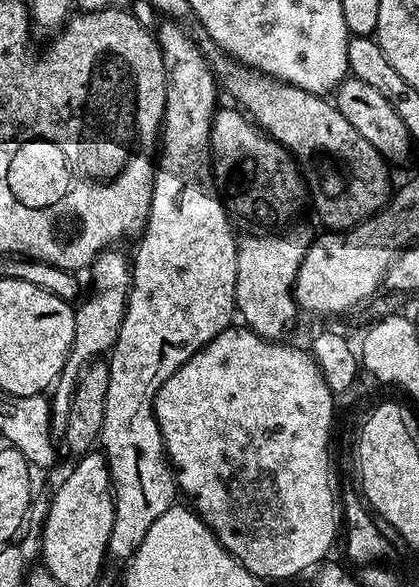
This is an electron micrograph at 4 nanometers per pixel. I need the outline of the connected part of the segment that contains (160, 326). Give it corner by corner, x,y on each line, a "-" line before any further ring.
165,19
155,29
165,68
165,119
159,134
151,207
145,231
136,242
137,250
131,253
129,297
125,301
125,314
117,342
113,344
107,361
107,411
103,414
99,445
105,462
109,464
109,483
113,486
113,522
108,556
120,563
128,562
135,551
139,551
139,543
143,543
147,531
151,531
151,523
166,513
179,497
177,479
165,455
165,444
153,410
159,387
163,387
163,383
167,383
167,379
171,379
171,375
175,375
187,359
234,324
237,307
235,279
239,237
229,226
231,217
226,202
219,196
211,160
213,119
219,109
219,86
205,52
196,40
192,41
185,34
181,25
184,24

